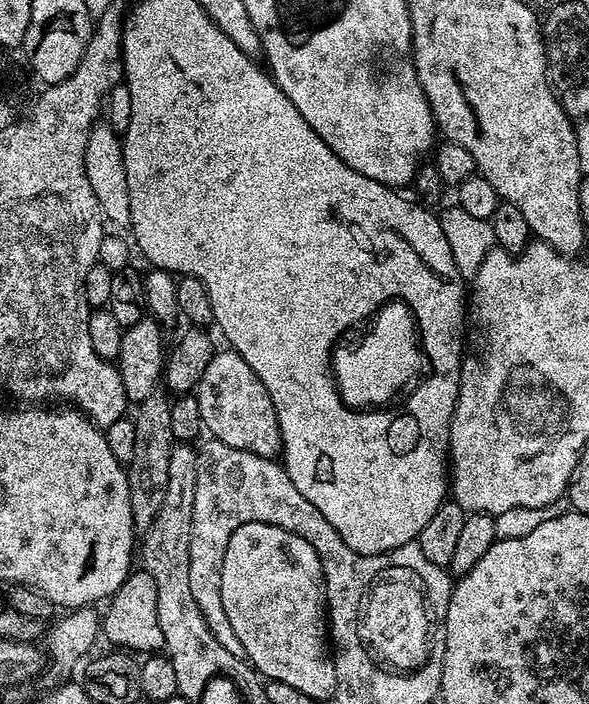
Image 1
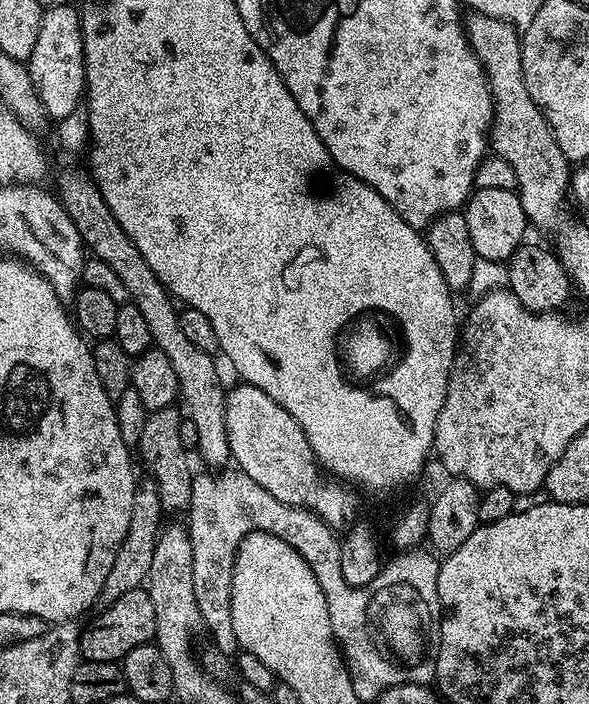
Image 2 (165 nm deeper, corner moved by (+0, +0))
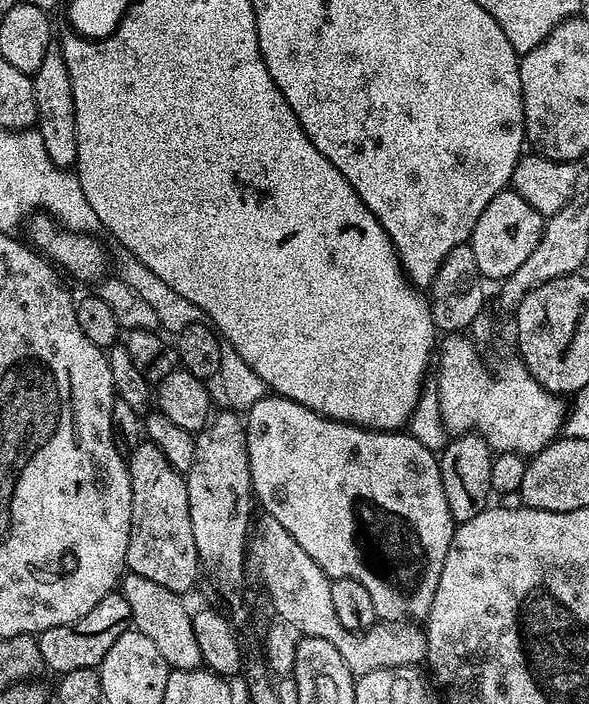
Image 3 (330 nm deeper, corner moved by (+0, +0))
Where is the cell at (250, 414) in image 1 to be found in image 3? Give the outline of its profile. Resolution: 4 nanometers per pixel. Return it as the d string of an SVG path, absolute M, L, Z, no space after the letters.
M265 394L261 400L254 402L254 406L250 406L246 409L244 429L246 430L246 450L250 458L250 478L252 479L252 495L255 503L259 505L259 507L261 504L261 506L265 508L263 511L267 513L267 515L273 516L274 519L282 525L282 530L286 530L286 534L290 534L294 538L294 542L298 542L298 546L302 546L302 550L306 550L306 554L310 554L310 558L314 558L314 562L318 562L318 566L325 572L329 580L357 580L358 582L362 582L362 586L366 586L366 591L369 592L370 598L374 601L374 610L381 621L389 624L427 621L428 611L434 602L434 590L438 590L438 578L442 574L442 566L446 562L446 550L450 550L452 536L458 527L456 521L453 520L450 514L450 506L446 502L446 490L442 490L442 474L440 473L440 462L437 453L430 451L426 446L422 446L422 442L418 442L407 431L381 432L374 428L360 428L357 424L346 423L345 420L329 420L327 416L319 416L314 410L310 410L290 398L275 394Z

